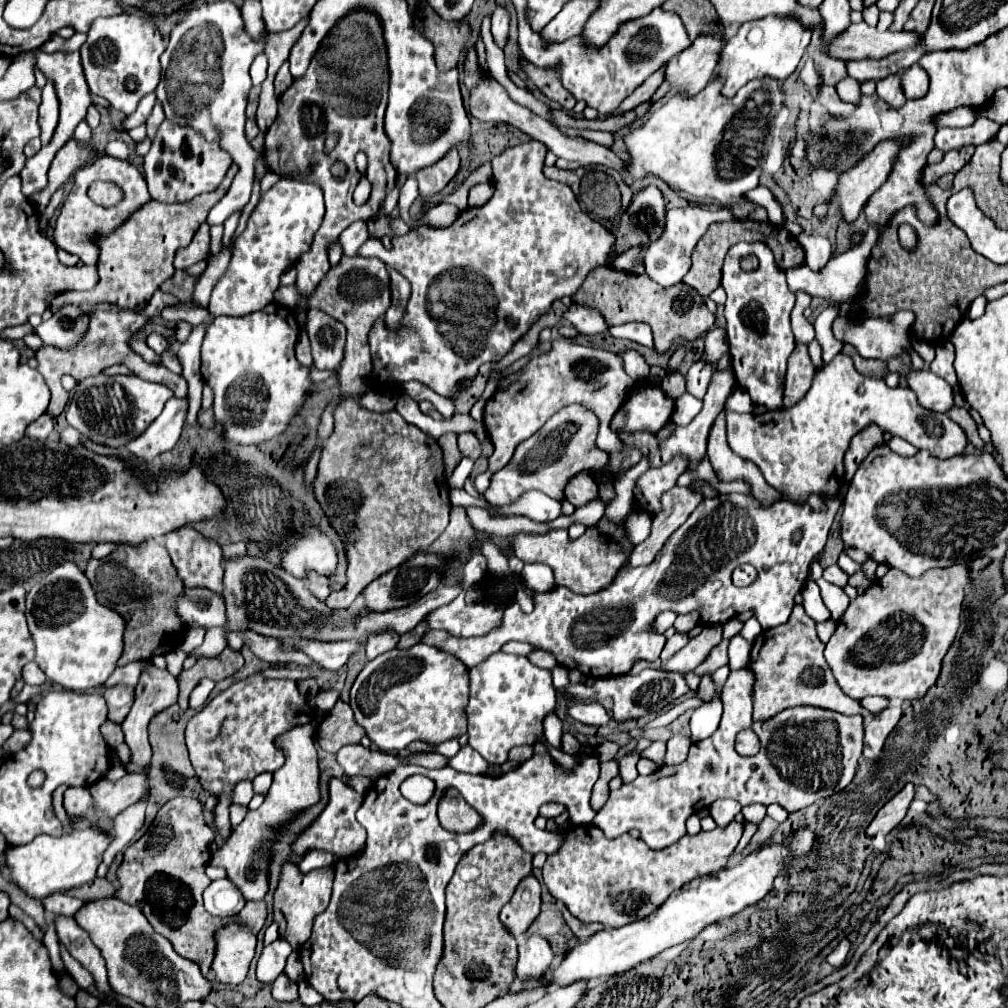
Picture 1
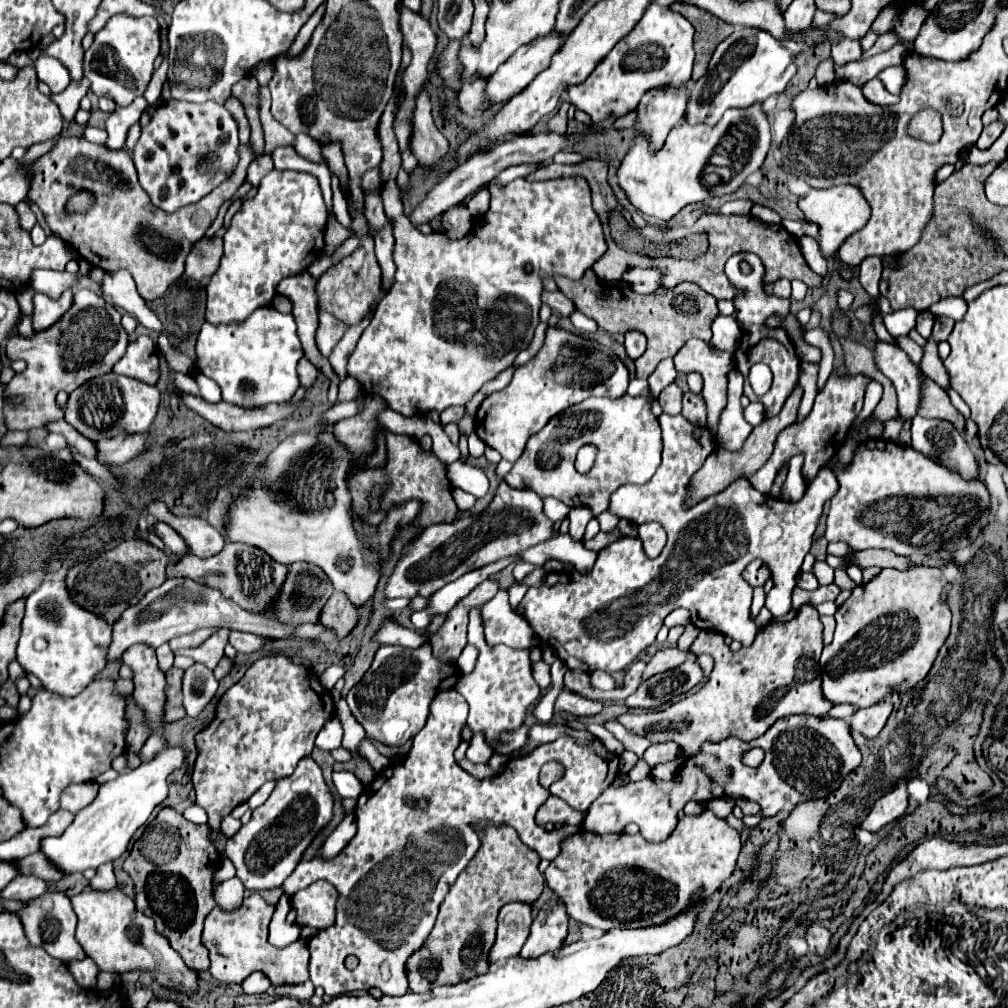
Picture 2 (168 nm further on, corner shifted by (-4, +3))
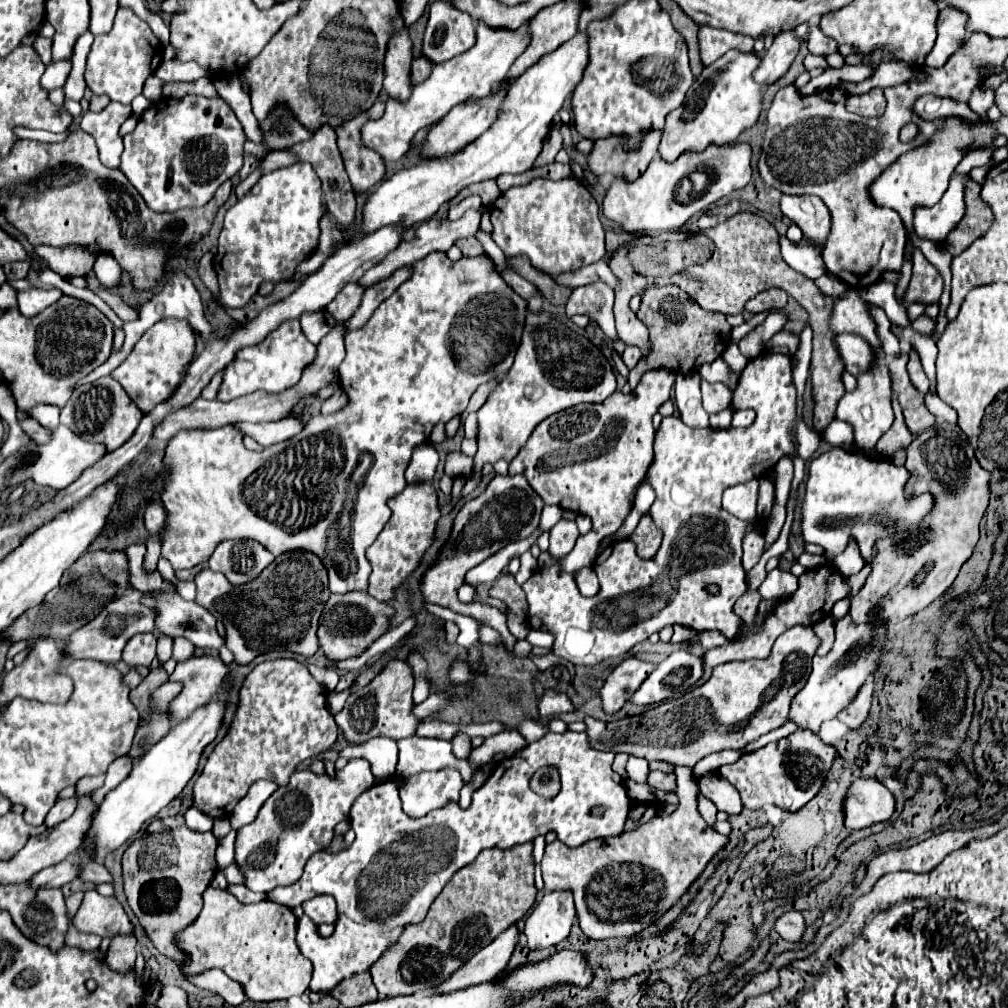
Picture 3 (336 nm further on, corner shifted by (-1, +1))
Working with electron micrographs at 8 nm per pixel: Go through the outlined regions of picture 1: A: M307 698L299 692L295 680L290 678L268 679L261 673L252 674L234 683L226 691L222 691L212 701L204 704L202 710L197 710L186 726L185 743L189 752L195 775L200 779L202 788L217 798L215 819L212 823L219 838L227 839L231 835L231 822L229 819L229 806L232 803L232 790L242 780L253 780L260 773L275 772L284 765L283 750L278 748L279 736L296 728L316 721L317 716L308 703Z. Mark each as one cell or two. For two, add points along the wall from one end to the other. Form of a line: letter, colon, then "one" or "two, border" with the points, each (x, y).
A: one

